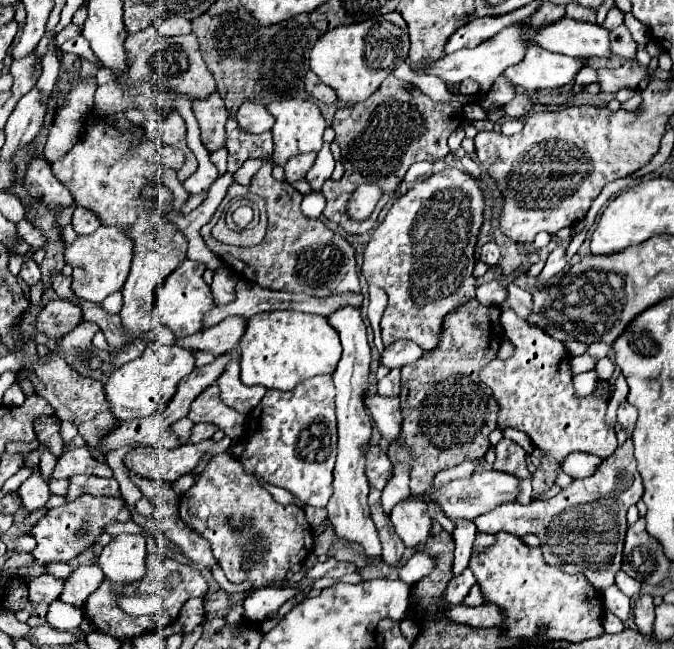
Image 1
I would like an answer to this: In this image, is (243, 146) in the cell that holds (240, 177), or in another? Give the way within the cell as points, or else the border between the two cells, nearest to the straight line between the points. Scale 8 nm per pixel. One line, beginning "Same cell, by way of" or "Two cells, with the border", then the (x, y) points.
Two cells, with the border (233, 175), (239, 168), (241, 168), (241, 166), (248, 159), (265, 159), (268, 157), (272, 157)

